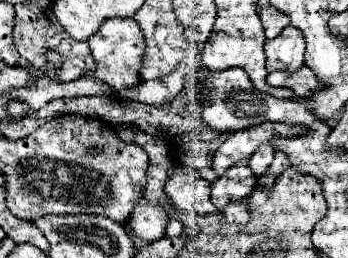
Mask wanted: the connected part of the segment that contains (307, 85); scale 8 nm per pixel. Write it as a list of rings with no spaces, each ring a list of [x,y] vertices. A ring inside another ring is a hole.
[[[303,66],[301,70],[289,74],[289,72],[271,72],[267,76],[267,82],[271,86],[281,86],[281,88],[289,88],[293,92],[295,98],[307,98],[313,96],[315,92],[325,88],[325,82],[321,82],[307,66]]]

